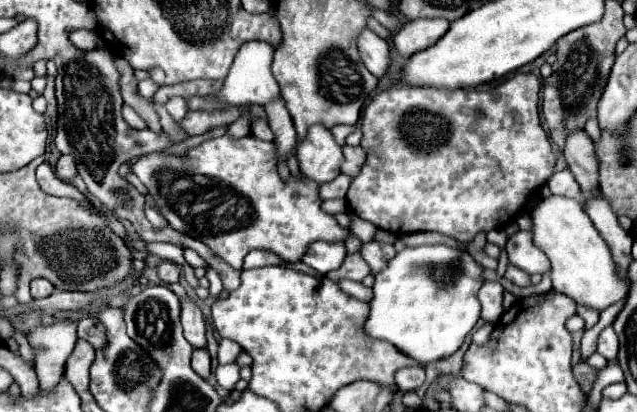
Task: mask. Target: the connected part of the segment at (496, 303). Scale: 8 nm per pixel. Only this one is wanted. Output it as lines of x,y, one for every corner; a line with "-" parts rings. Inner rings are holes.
487,281
481,291
479,291
479,301
481,301
481,317
487,323
497,323
503,315
503,287
497,281

